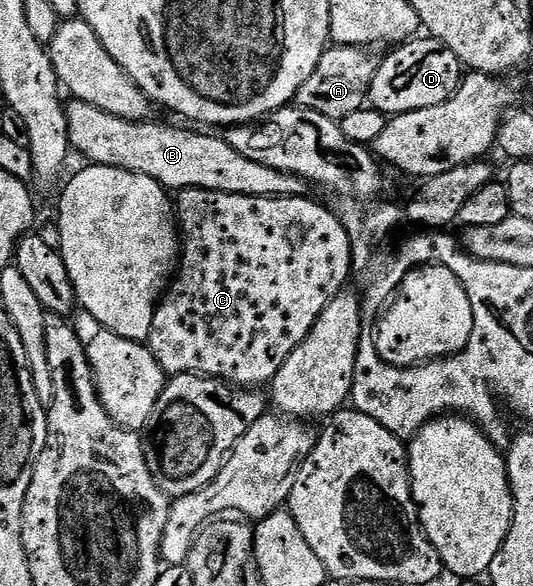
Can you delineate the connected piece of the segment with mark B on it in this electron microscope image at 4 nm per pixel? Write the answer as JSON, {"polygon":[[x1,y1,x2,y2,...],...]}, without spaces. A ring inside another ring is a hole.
{"polygon":[[74,100,68,101,65,109,71,145,87,157,88,163,144,174,166,186,168,191,220,190,262,198,285,198,308,193,308,183,296,174,286,174,277,168,257,164,257,160,245,160,245,156,229,148,222,137,210,138,207,134,178,130,175,126,162,126,154,120,130,122]]}

